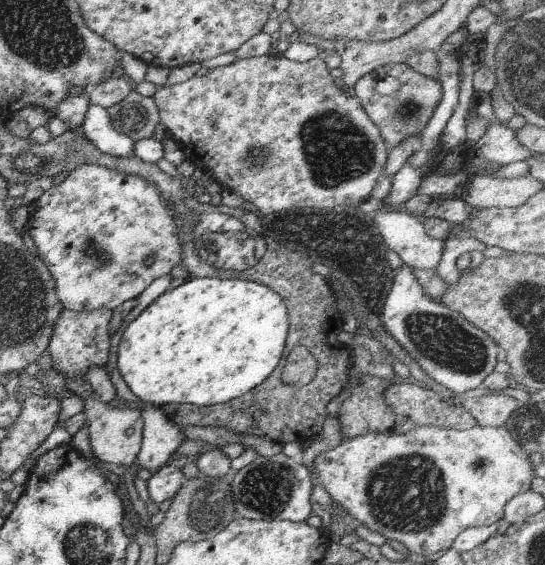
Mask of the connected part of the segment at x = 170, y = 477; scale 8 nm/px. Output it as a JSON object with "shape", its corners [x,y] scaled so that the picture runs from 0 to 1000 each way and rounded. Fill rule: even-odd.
{"shape":[[[308,823],[279,837],[279,844],[270,851],[273,887],[295,892],[306,883],[314,883],[330,869],[338,837],[319,823]]]}

